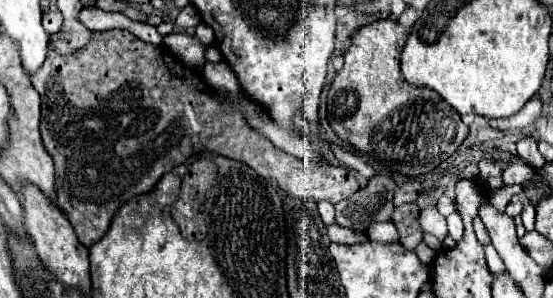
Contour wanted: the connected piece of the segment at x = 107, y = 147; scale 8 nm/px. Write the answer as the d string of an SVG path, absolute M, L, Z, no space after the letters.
M129 30L93 32L89 44L69 56L59 56L51 48L49 42L47 58L41 70L31 74L31 84L41 94L41 140L55 162L57 206L67 214L83 246L95 244L107 232L111 218L121 204L133 196L149 192L163 174L203 150L245 162L255 168L257 174L281 186L285 194L301 200L315 198L337 204L359 190L357 178L347 168L303 162L275 148L263 134L257 132L255 136L255 130L249 126L245 116L235 110L227 98L221 104L215 90L207 90L207 84L197 76L197 72L189 70L163 46L147 44L135 38Z

